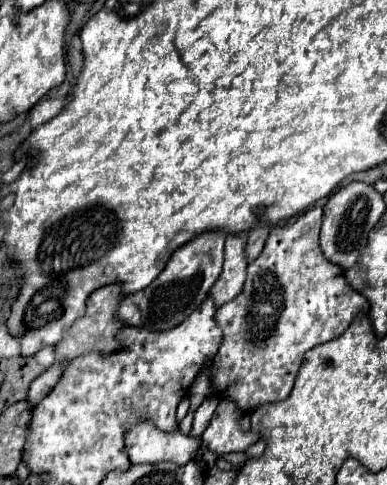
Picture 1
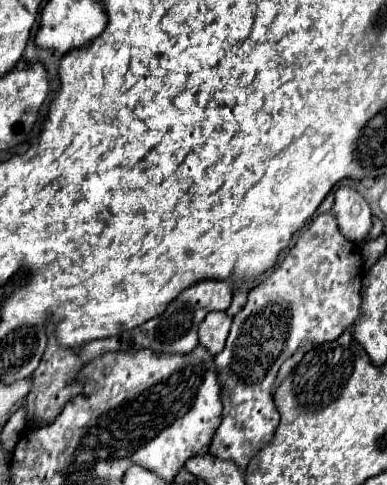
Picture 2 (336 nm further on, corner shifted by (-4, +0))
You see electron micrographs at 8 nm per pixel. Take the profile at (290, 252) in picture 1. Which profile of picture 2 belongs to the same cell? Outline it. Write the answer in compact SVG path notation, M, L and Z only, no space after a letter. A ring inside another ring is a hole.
M321 213L315 217L315 221L311 221L307 229L301 231L297 243L289 249L279 267L275 267L265 281L249 291L245 307L233 317L231 333L223 351L215 355L223 415L221 425L213 433L209 445L211 455L219 459L233 459L241 469L245 469L251 457L271 441L275 427L279 425L279 413L271 397L271 385L281 363L289 359L301 347L301 343L311 341L315 345L321 345L337 339L345 329L353 327L361 313L361 269L363 261L359 257L359 251L341 235L335 215Z

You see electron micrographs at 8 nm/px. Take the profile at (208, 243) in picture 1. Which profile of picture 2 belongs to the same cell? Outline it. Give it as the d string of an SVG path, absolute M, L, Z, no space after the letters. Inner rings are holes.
M203 279L203 281L197 281L197 283L189 285L189 289L183 289L181 295L177 295L167 305L165 313L145 321L143 325L139 325L139 327L135 327L131 331L123 331L121 335L89 341L87 345L81 347L79 355L81 355L81 359L85 363L89 363L93 357L103 355L107 351L153 349L153 351L169 351L169 353L187 353L193 347L197 347L197 343L199 343L197 327L205 319L205 315L209 311L223 311L223 309L227 309L229 303L231 303L231 295L233 295L233 287L227 281L223 281L223 279Z

